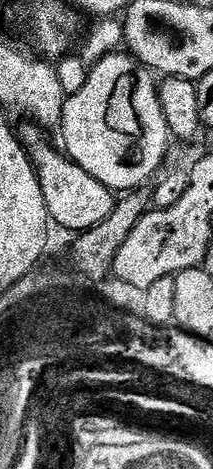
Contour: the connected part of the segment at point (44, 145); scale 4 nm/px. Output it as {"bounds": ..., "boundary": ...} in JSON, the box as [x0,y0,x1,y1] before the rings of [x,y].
{"bounds":[18,121,114,232],"boundary":[[[31,121],[21,122],[21,127],[18,127],[18,138],[24,151],[28,155],[28,160],[31,161],[36,169],[36,176],[40,178],[42,185],[42,197],[46,201],[46,209],[48,210],[48,218],[53,224],[56,223],[60,227],[65,227],[66,230],[75,232],[76,227],[76,203],[101,203],[104,209],[111,208],[114,203],[114,193],[106,185],[102,185],[102,181],[98,181],[94,177],[90,177],[90,173],[86,173],[86,169],[82,169],[77,163],[66,161],[66,155],[59,146],[56,147],[48,140],[49,132],[45,128],[37,127]]]}

